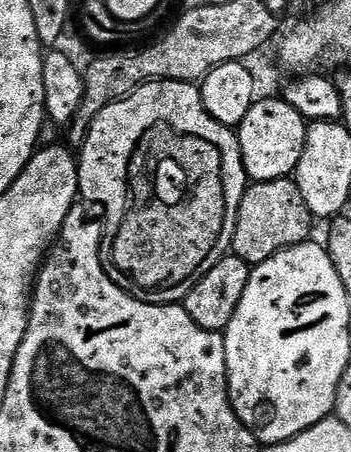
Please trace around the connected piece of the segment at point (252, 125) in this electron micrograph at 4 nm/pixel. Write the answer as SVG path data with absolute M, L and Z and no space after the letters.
M284 99L265 101L262 105L261 102L254 103L236 130L248 180L253 183L276 181L284 178L288 169L289 172L296 170L301 162L301 152L305 149L306 132L306 122L297 114L295 107L291 107Z

